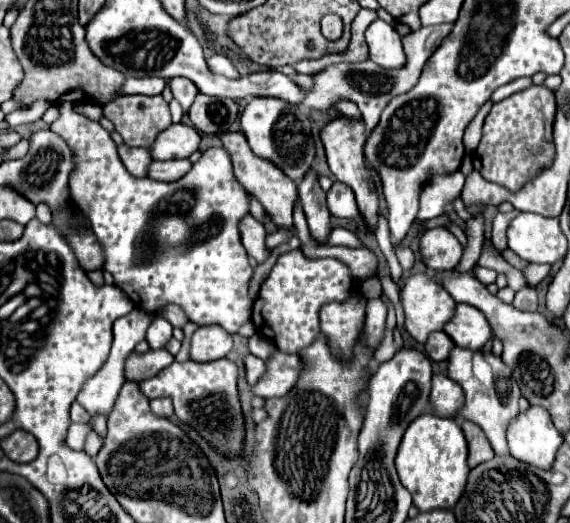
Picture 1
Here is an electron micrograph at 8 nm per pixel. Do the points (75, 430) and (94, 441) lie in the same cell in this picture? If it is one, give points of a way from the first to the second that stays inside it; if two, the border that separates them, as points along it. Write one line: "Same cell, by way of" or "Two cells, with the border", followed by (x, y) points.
Two cells, with the border (83, 450), (86, 442), (86, 437), (93, 428)

